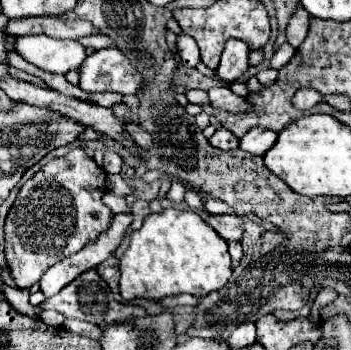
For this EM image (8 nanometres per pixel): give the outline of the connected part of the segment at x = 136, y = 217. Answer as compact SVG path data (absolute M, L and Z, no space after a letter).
M137 200L137 202L133 202L133 204L131 204L131 216L133 216L131 228L133 228L133 230L141 228L143 218L145 218L149 212L151 212L151 210L149 210L149 202L145 202L145 200Z

